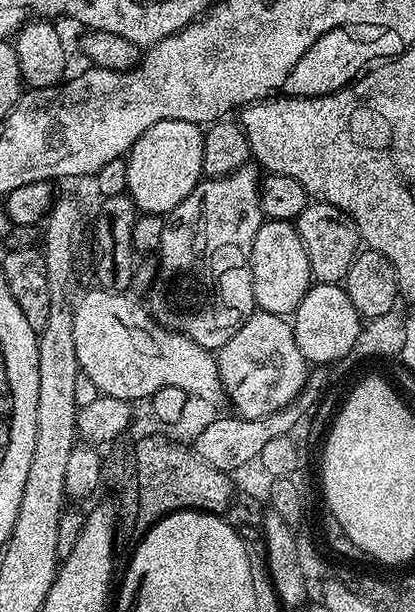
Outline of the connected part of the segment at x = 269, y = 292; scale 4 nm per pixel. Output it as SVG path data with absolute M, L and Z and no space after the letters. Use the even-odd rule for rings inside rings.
M264 221L257 232L251 249L251 275L253 276L253 296L256 307L270 314L290 315L313 284L309 256L301 236L290 222Z

